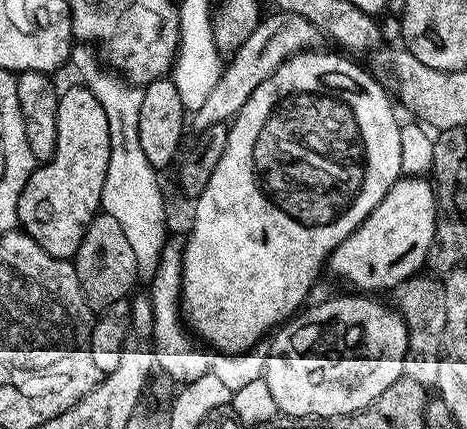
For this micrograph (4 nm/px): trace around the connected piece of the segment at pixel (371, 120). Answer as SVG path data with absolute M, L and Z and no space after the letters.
M305 51L293 55L289 61L282 63L282 67L278 67L278 71L274 71L274 75L270 75L270 79L258 86L250 99L246 99L243 109L238 110L228 125L226 151L222 151L222 159L218 159L218 167L214 167L214 175L210 175L210 183L206 183L206 191L202 191L202 195L194 201L196 214L192 217L192 234L184 241L180 284L182 316L187 328L197 338L200 336L205 346L217 353L236 354L255 350L258 346L256 344L264 336L267 338L273 330L301 312L305 308L304 300L308 292L315 287L320 277L320 268L323 270L327 266L338 243L342 243L342 239L349 237L363 223L366 215L370 215L370 211L382 203L382 195L386 195L386 191L390 191L393 183L402 176L400 168L406 156L406 144L400 138L400 121L392 110L392 101L387 91L362 66L355 65L351 56L339 52L316 52Z

